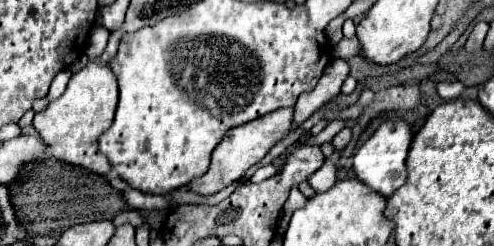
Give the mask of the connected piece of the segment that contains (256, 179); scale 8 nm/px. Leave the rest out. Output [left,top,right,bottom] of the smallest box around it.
[250,164,277,183]

